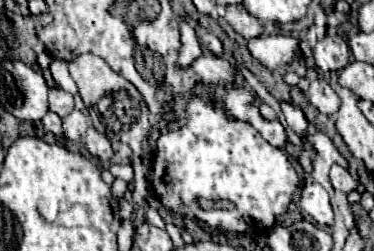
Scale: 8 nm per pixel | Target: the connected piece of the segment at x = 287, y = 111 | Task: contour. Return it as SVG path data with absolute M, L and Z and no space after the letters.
M282 102L280 106L282 106L282 112L286 116L288 126L294 130L294 134L298 134L300 138L304 138L306 130L308 130L308 122L306 122L302 110L296 108L296 106L292 106L292 104L288 104L288 102Z

